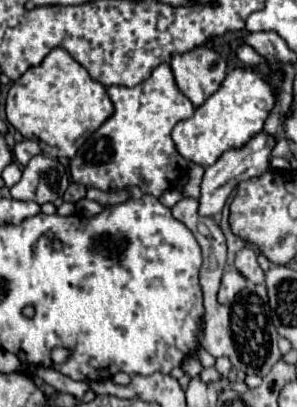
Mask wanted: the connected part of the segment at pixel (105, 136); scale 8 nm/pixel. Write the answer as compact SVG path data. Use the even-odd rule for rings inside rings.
M159 64L151 78L137 88L111 86L107 92L115 110L71 158L71 180L85 188L99 190L127 190L129 186L139 186L143 194L159 198L165 190L175 188L181 176L187 174L189 162L175 150L171 130L179 120L193 116L195 108L179 92L167 64Z

